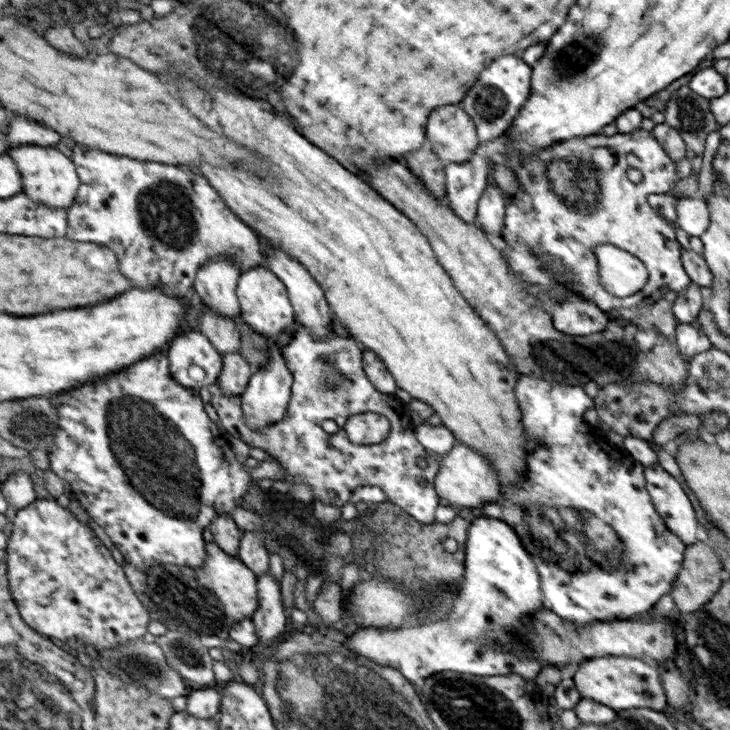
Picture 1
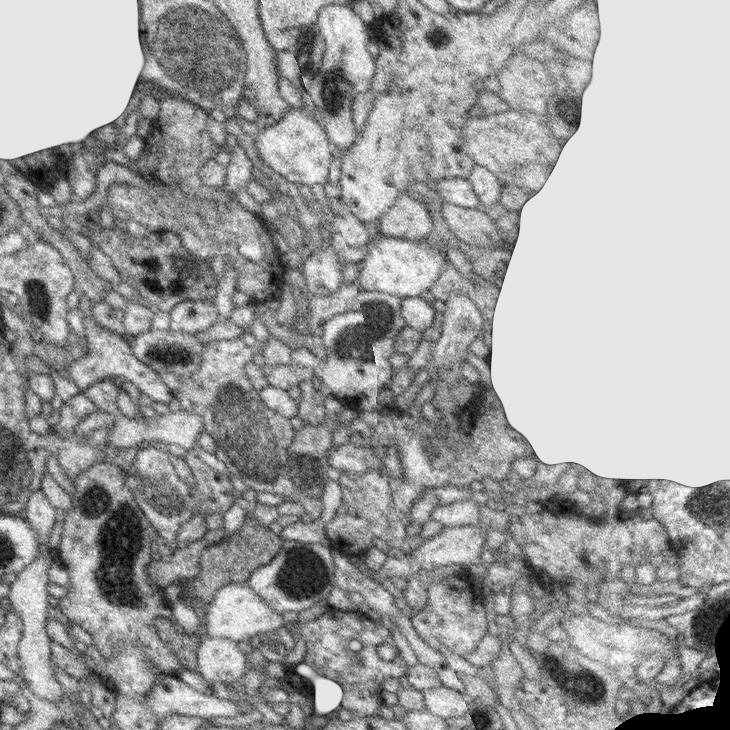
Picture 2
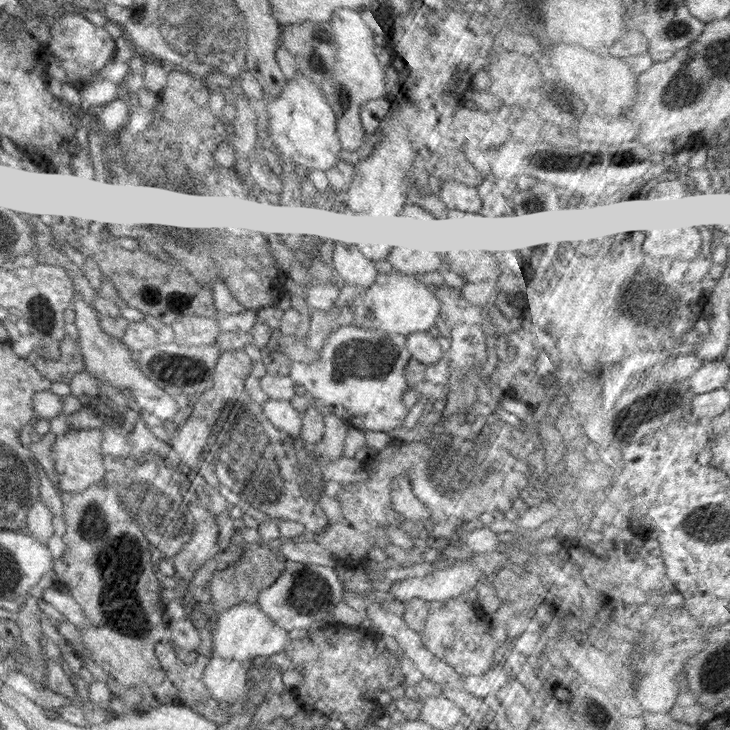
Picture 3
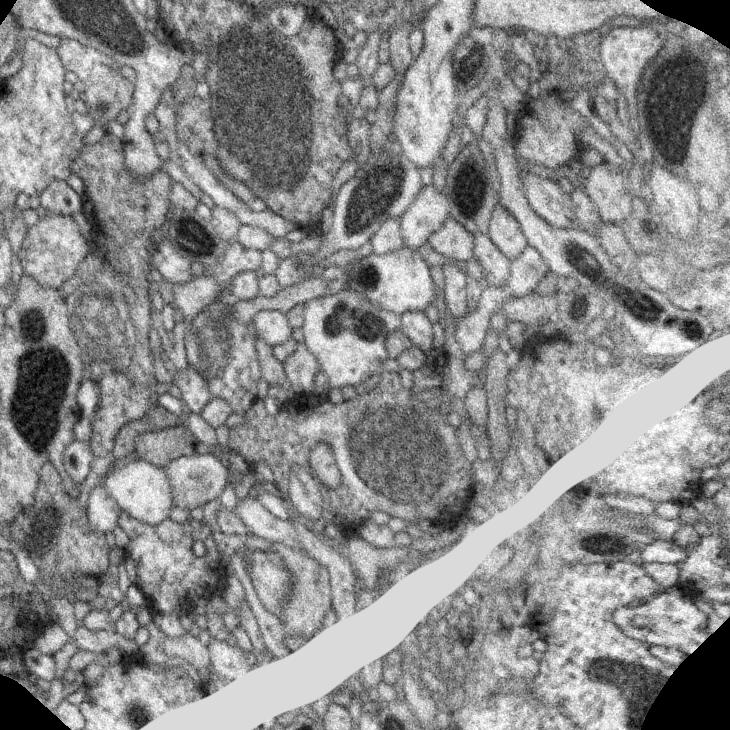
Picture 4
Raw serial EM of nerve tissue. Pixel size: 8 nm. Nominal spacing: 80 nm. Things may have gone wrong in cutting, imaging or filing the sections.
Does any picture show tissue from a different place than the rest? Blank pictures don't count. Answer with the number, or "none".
1

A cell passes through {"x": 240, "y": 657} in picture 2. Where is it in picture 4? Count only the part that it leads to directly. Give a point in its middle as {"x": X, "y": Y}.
{"x": 102, "y": 513}

